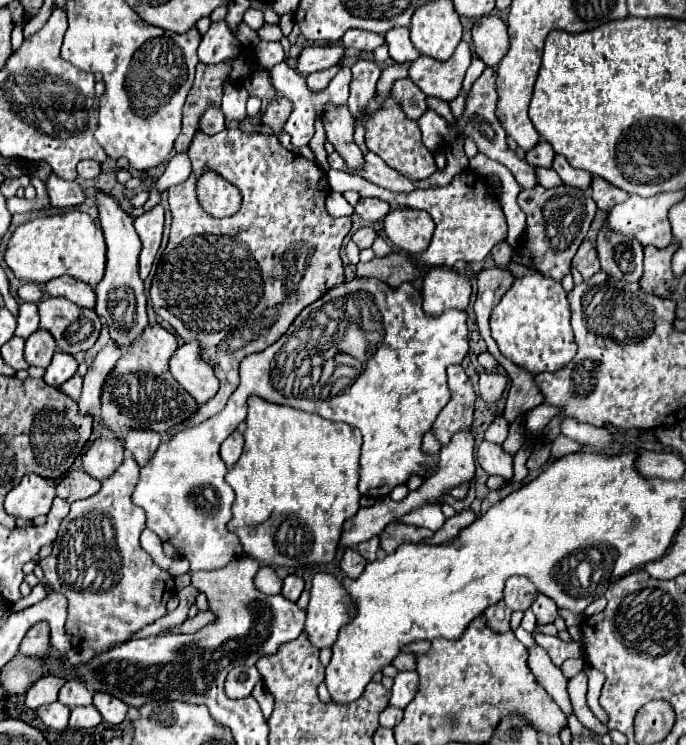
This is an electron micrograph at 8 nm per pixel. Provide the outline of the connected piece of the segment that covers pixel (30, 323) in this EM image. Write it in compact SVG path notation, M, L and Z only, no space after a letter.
M20 303L20 315L18 315L18 327L16 335L26 339L38 329L38 305L36 303Z

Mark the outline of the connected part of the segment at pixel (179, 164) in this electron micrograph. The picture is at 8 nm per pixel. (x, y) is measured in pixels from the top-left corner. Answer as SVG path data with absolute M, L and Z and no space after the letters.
M184 153L172 155L170 161L168 161L168 165L166 165L166 169L164 169L164 173L162 173L162 177L158 179L156 187L150 189L150 199L148 199L148 203L146 203L144 207L136 209L132 217L138 217L138 215L142 215L144 211L148 211L148 209L152 209L154 205L158 205L162 191L166 191L168 187L178 185L178 183L182 183L182 181L188 179L188 169L190 169L190 165L188 165L188 155L184 155Z

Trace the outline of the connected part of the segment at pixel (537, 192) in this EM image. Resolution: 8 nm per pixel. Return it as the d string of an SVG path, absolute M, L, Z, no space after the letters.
M534 185L532 189L522 189L518 193L518 205L526 213L526 231L520 239L522 249L528 251L536 269L556 281L562 281L566 275L570 275L572 257L584 241L596 213L596 203L590 191L582 191L570 185L558 185L552 189Z

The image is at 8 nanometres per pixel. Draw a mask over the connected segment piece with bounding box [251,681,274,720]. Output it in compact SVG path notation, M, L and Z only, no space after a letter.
M260 681L256 684L251 695L258 701L265 719L268 720L273 711L274 698L267 691L263 681Z

